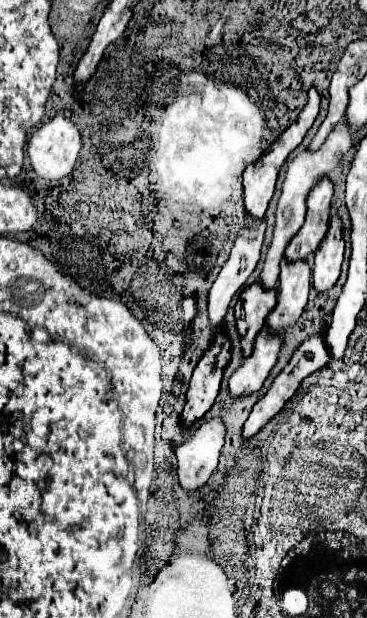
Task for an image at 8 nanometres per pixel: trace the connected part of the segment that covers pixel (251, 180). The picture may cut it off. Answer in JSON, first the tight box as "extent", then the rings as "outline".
{"extent":[243,90,321,220],"outline":[[[311,90],[309,92],[309,100],[307,100],[303,112],[299,114],[299,120],[295,120],[255,164],[249,164],[245,168],[245,172],[243,172],[243,188],[245,188],[245,212],[249,216],[255,216],[257,220],[265,218],[267,204],[269,204],[273,192],[275,192],[275,182],[277,182],[277,176],[279,176],[279,168],[283,166],[287,156],[301,144],[301,140],[307,134],[307,130],[313,126],[317,114],[319,114],[319,100],[321,100],[321,96],[317,94],[317,90]]]}

